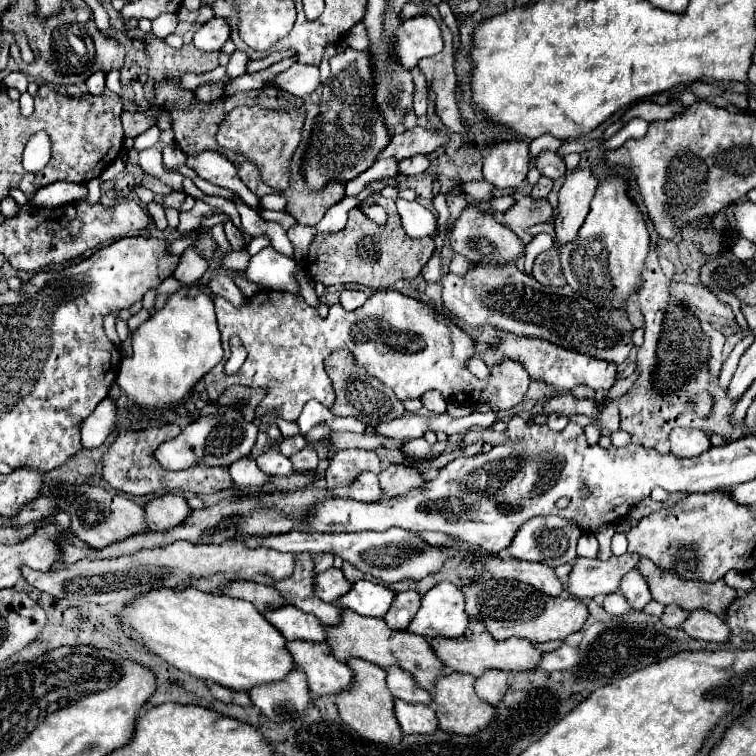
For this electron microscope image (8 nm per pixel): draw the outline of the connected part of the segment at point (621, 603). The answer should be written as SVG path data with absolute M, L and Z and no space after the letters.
M615 593L615 595L607 595L605 597L605 603L603 603L603 609L609 613L609 615L627 615L633 611L631 603L621 595L621 593Z

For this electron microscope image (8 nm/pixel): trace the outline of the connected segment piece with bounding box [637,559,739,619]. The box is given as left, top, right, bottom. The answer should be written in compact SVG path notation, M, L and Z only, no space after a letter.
M641 559L641 563L637 565L637 569L641 573L645 573L645 579L649 583L649 589L651 589L651 595L655 601L663 603L663 605L669 605L669 603L675 603L679 605L681 609L683 607L689 607L685 611L695 611L695 609L707 609L711 613L715 613L717 617L727 617L727 609L729 609L729 603L733 603L739 595L735 589L731 589L729 585L723 583L723 579L715 581L715 583L705 583L705 581L685 581L685 579L679 579L677 575L669 573L669 571L661 571L657 565L653 565L653 561L649 559Z

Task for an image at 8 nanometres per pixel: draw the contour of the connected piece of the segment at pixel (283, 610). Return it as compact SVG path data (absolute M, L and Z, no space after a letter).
M293 605L279 607L277 611L267 611L265 619L269 619L269 623L273 623L285 635L287 641L295 641L295 639L313 641L313 643L327 641L325 625L317 621L313 615Z

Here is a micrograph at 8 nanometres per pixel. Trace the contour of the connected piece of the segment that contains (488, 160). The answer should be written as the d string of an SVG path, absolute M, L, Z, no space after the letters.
M509 141L483 149L483 177L497 189L519 187L529 171L529 141Z

